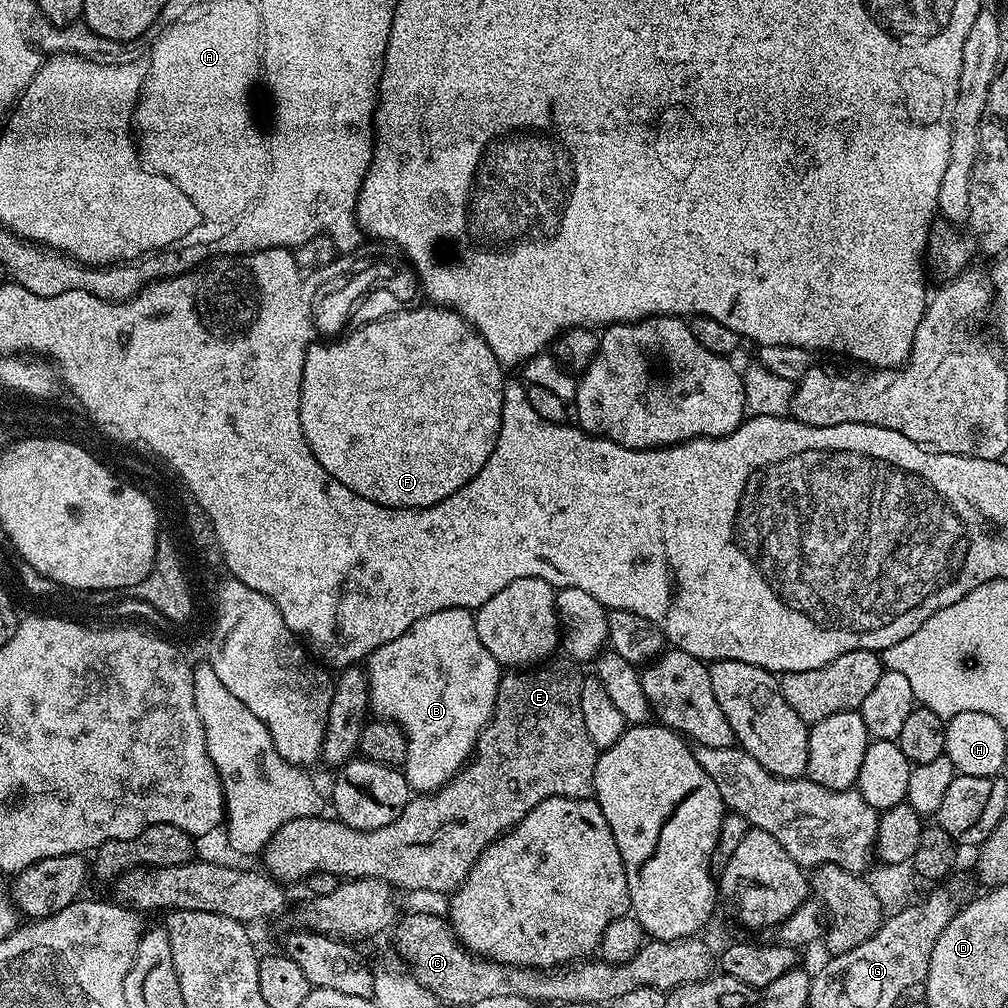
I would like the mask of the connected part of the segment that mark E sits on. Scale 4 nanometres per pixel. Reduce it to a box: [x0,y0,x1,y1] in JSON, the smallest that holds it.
[262,658,598,894]

